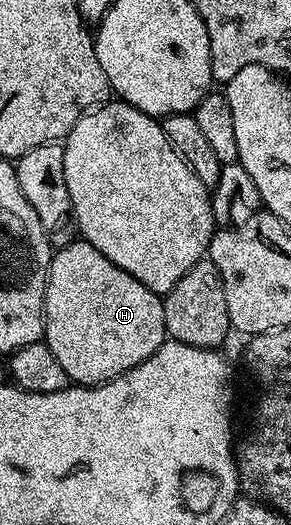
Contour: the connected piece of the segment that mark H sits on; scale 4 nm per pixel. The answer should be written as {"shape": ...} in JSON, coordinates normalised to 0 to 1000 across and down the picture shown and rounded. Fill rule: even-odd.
{"shape":[[[251,457],[241,467],[210,469],[182,482],[179,501],[165,507],[165,539],[151,550],[148,650],[162,651],[172,670],[186,670],[186,678],[199,678],[199,693],[213,693],[237,730],[278,735],[347,735],[351,730],[392,724],[447,701],[488,693],[488,686],[529,678],[529,670],[567,648],[570,610],[564,608],[564,570],[553,562],[529,558],[515,549],[502,549],[502,541],[460,533],[460,526],[447,526],[447,518],[419,518],[419,510],[405,510],[405,503],[364,495],[364,488],[351,488],[351,480],[337,480],[337,472],[323,472],[306,461]]]}

